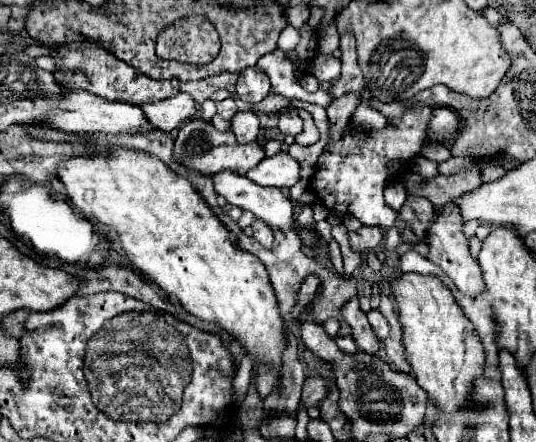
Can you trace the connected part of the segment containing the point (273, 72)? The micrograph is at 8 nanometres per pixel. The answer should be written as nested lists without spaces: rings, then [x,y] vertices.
[[[274,50],[266,56],[262,56],[256,64],[262,72],[268,74],[270,84],[274,88],[276,94],[282,94],[286,98],[296,98],[296,100],[306,100],[318,106],[328,106],[332,102],[332,98],[326,94],[326,90],[318,90],[318,92],[306,92],[298,80],[294,78],[292,72],[292,62],[286,58],[286,54],[282,50]]]

